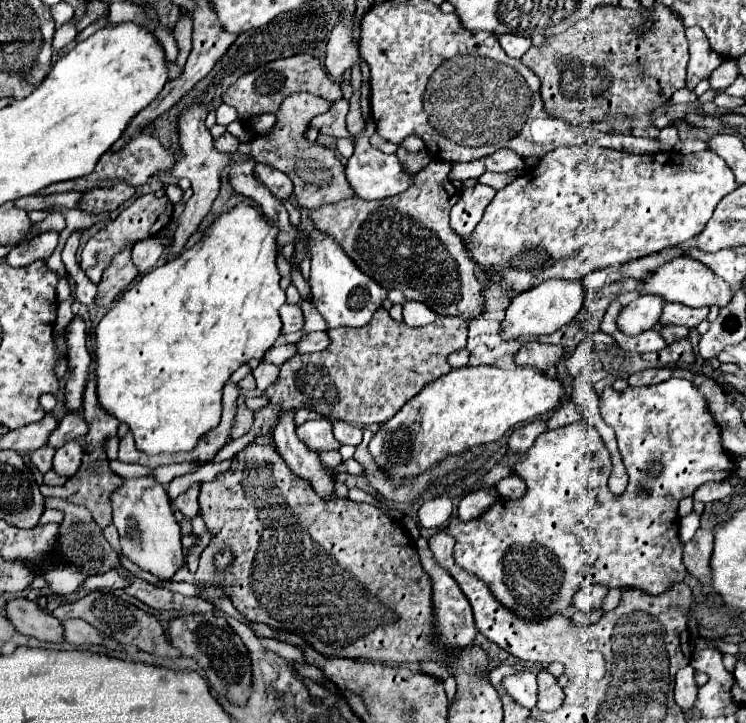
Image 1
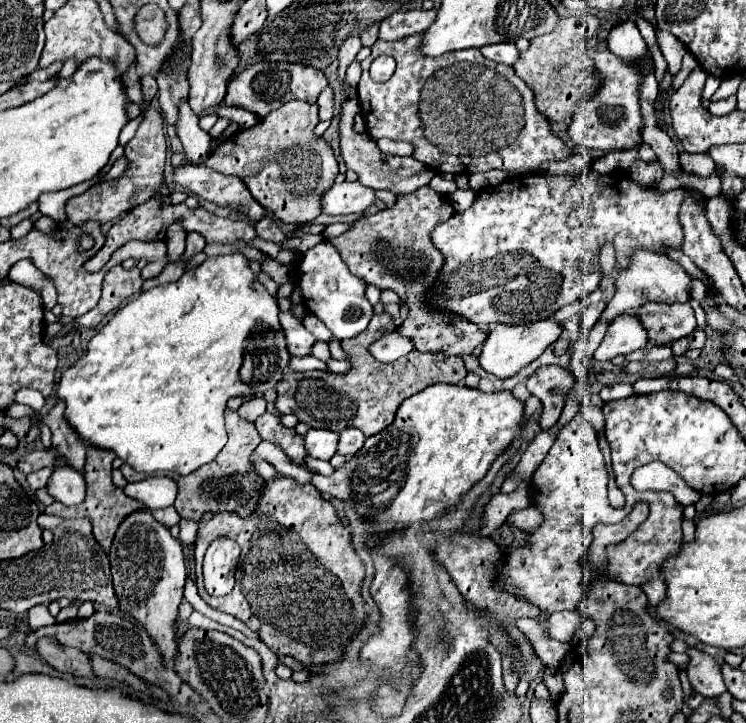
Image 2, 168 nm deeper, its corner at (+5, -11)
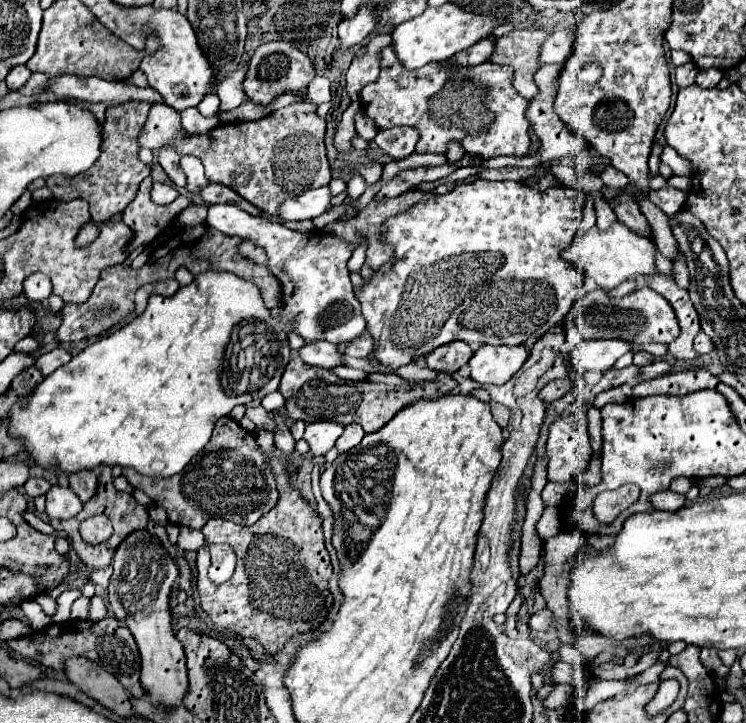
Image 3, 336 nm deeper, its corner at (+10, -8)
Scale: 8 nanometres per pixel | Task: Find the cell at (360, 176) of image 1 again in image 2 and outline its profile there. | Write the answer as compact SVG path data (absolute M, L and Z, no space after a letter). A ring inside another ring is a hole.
M359 182L333 184L323 194L323 214L351 214L365 212L375 198L375 190L361 186Z

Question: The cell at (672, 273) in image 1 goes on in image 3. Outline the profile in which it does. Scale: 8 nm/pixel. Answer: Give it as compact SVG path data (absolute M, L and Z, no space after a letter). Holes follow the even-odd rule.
M616 221L604 233L598 231L598 227L592 227L584 237L576 235L572 245L566 251L562 251L562 255L578 269L582 269L586 275L590 275L604 291L612 291L628 279L636 279L638 283L642 283L644 277L658 275L656 245L650 239L636 235L620 221Z

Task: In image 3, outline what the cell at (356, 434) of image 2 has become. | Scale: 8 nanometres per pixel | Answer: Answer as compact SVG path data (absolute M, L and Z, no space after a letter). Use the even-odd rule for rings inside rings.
M358 423L346 425L346 427L344 427L344 433L342 433L342 435L338 437L338 441L336 441L338 453L344 453L344 451L356 447L356 445L362 441L364 435L366 435L366 433L364 433L364 429L362 429Z

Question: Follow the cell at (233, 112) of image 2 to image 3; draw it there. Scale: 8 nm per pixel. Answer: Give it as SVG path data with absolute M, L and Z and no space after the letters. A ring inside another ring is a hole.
M208 93L208 95L200 101L198 111L200 111L204 117L216 115L216 111L218 111L218 95L216 95L216 93Z

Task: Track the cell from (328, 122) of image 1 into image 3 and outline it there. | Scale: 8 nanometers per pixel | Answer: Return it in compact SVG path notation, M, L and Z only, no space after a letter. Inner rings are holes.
M316 75L314 83L310 83L310 89L308 89L308 97L314 105L322 105L322 103L328 103L330 101L330 81L322 75Z

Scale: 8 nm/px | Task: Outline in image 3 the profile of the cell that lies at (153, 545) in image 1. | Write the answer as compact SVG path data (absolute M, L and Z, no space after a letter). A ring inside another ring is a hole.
M136 529L122 541L112 557L112 577L108 585L108 609L132 633L142 657L142 685L152 695L152 703L176 707L186 695L186 657L172 629L170 595L180 571L158 537L146 529Z

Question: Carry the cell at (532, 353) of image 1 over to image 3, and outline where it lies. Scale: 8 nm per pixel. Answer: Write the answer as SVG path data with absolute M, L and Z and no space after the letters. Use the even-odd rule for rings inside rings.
M566 377L566 379L554 379L550 383L546 383L542 389L540 389L540 399L546 403L546 405L552 405L556 399L564 397L566 393L572 391L572 381Z

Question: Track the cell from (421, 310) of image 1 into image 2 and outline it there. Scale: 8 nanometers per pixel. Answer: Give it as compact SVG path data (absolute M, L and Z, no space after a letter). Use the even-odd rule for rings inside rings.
M385 334L371 344L371 356L379 362L395 362L413 350L413 342L401 334Z

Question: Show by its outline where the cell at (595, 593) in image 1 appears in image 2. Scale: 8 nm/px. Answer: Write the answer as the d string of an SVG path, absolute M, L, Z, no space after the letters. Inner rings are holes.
M563 610L563 612L555 612L555 614L549 614L547 620L545 620L545 630L551 638L559 640L559 642L565 642L565 644L571 644L573 642L573 634L575 630L579 628L581 624L581 616L579 612L575 610Z

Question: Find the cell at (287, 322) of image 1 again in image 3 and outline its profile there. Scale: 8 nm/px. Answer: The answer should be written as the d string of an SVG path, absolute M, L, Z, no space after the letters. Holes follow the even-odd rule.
M328 341L304 343L296 351L296 357L300 357L308 365L318 365L318 367L324 367L324 369L340 365L340 353L338 353L336 345L328 343Z

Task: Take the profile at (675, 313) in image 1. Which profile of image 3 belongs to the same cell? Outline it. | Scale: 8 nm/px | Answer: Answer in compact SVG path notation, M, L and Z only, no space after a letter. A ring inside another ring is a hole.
M642 285L632 295L624 299L608 299L606 291L594 289L582 295L580 311L574 319L566 315L564 319L566 339L570 335L570 343L578 345L584 339L626 339L632 343L672 343L680 335L680 325L672 305L654 289ZM570 331L570 333L568 333Z

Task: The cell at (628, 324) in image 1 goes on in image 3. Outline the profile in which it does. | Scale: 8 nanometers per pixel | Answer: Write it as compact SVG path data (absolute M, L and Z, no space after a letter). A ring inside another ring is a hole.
M604 339L604 341L582 341L570 353L570 363L574 371L608 371L618 357L628 353L632 343L622 339Z

